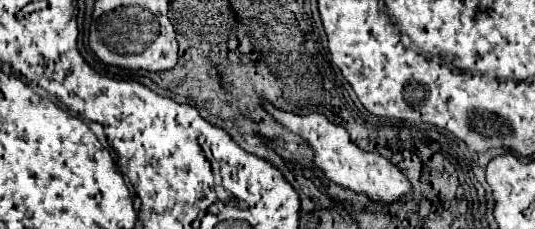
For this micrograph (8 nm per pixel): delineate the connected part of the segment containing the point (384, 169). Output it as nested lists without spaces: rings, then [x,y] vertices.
[[[263,101],[265,109],[281,123],[285,125],[289,131],[293,131],[295,135],[303,137],[315,151],[315,165],[321,167],[325,171],[325,175],[343,187],[349,187],[353,191],[363,191],[369,195],[369,199],[375,201],[385,201],[391,203],[399,197],[403,197],[405,193],[411,191],[409,181],[401,175],[401,171],[397,171],[397,167],[393,167],[393,163],[389,163],[385,157],[381,157],[379,153],[369,153],[369,151],[361,151],[347,135],[347,131],[339,125],[333,125],[327,121],[327,117],[319,115],[319,113],[309,113],[309,115],[293,115],[293,113],[285,113],[275,109],[271,103]]]

